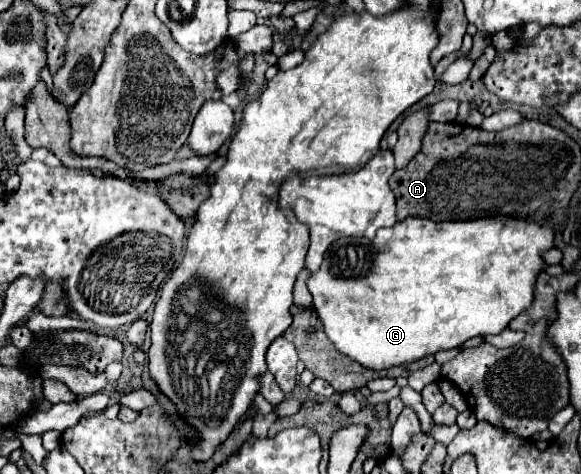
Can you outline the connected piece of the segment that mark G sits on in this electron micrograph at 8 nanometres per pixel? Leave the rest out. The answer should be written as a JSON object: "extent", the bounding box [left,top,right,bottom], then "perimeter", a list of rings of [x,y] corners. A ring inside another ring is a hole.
{"extent":[306,217,554,369],"perimeter":[[[408,217],[400,223],[396,223],[394,227],[388,227],[388,229],[382,229],[376,233],[374,239],[354,239],[354,255],[348,257],[346,251],[348,251],[348,245],[346,241],[336,241],[332,245],[332,251],[326,251],[324,253],[324,261],[320,265],[320,269],[316,273],[310,273],[306,285],[314,297],[314,311],[318,313],[318,319],[322,321],[324,325],[324,333],[328,335],[328,339],[334,343],[334,347],[342,353],[342,355],[348,355],[350,359],[354,359],[356,363],[360,363],[362,367],[366,369],[388,369],[388,367],[394,367],[394,365],[402,365],[402,363],[410,363],[410,361],[416,361],[416,359],[422,359],[424,355],[434,355],[442,349],[454,349],[458,345],[462,345],[464,341],[468,341],[470,337],[476,337],[476,335],[496,335],[500,333],[502,329],[508,327],[510,319],[514,319],[514,315],[518,315],[522,309],[526,309],[530,305],[530,283],[534,283],[534,271],[540,271],[544,269],[544,261],[540,257],[540,251],[546,251],[552,247],[552,241],[554,241],[554,231],[552,227],[548,227],[548,223],[538,223],[536,219],[530,219],[530,221],[520,221],[520,219],[474,219],[474,221],[444,221],[444,223],[436,223],[436,221],[430,221],[430,219],[414,219],[414,217]],[[334,261],[340,261],[340,263],[350,263],[350,265],[344,265],[344,271],[332,271],[332,265]]]}

